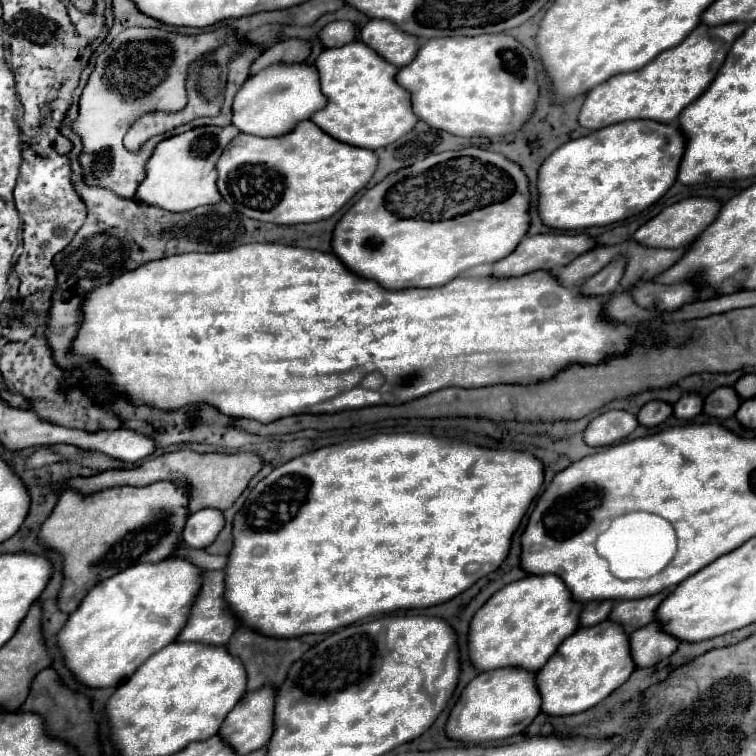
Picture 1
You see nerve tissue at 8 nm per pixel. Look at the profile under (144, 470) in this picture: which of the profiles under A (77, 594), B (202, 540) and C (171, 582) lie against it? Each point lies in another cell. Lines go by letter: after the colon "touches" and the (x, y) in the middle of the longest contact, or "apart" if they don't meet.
A: touches (137, 486)
B: touches (208, 507)
C: apart

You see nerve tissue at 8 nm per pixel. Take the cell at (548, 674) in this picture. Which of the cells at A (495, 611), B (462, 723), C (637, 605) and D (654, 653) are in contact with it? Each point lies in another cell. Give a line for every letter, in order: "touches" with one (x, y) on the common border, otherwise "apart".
A: touches (556, 649)
B: touches (537, 690)
C: touches (618, 625)
D: touches (630, 651)

